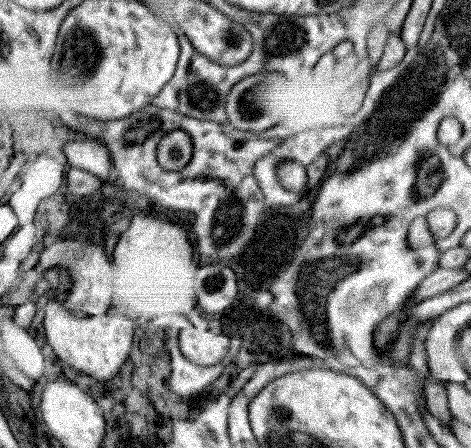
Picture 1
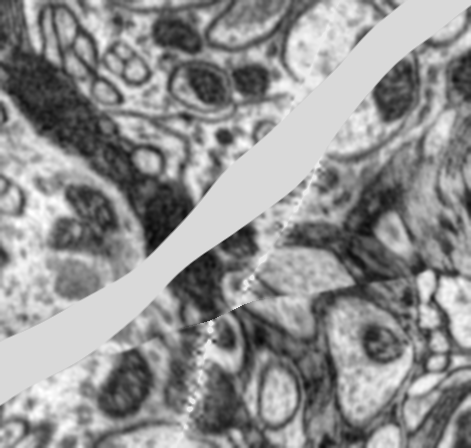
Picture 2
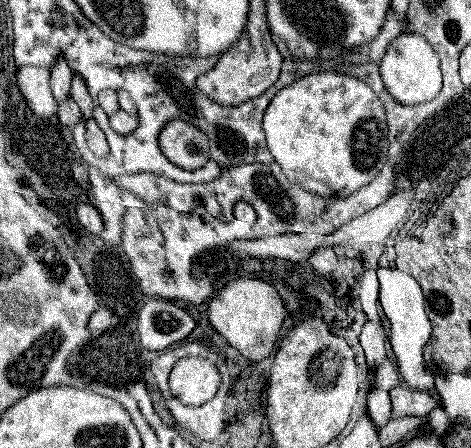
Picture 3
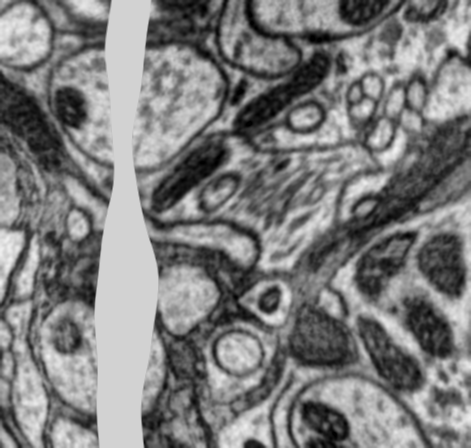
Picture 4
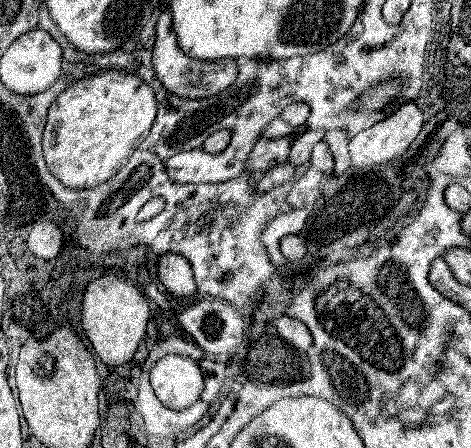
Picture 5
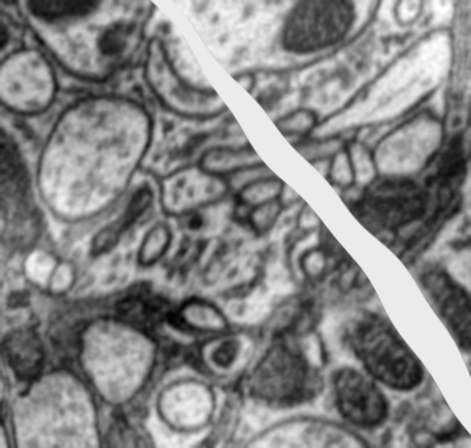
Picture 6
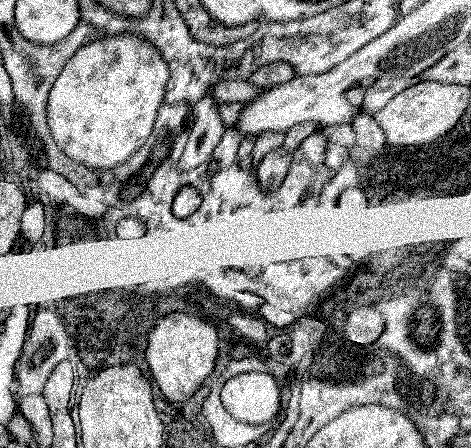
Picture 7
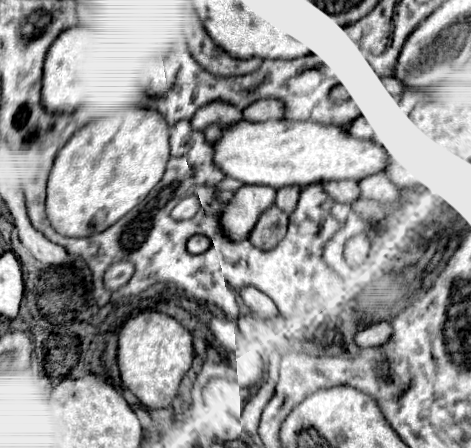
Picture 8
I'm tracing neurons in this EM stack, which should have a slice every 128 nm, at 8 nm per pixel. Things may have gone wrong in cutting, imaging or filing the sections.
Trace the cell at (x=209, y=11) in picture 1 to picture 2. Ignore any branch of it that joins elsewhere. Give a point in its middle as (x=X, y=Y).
(x=265, y=2)

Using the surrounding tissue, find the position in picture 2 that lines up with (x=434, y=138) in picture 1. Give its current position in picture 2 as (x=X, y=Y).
(x=11, y=114)

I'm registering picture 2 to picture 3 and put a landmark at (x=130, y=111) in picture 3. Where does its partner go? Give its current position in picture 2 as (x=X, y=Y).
(x=142, y=73)

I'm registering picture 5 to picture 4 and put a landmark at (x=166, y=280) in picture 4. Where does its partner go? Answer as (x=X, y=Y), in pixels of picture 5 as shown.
(x=98, y=288)

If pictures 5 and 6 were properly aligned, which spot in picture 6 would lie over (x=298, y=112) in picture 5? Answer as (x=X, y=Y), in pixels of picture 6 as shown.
(x=321, y=114)

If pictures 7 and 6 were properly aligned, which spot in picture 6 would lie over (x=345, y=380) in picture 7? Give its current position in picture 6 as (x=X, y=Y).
(x=286, y=396)

